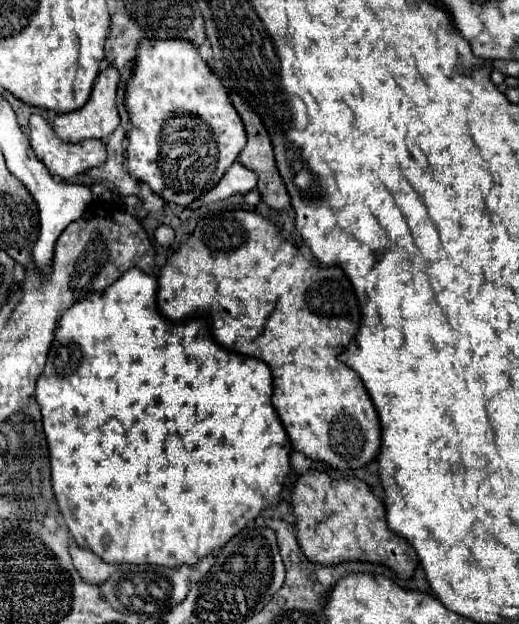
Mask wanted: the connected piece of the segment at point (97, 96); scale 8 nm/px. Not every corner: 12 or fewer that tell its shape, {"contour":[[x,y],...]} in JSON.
{"contour":[[119,71],[95,79],[85,107],[57,115],[53,131],[67,143],[107,139],[119,125]]}

